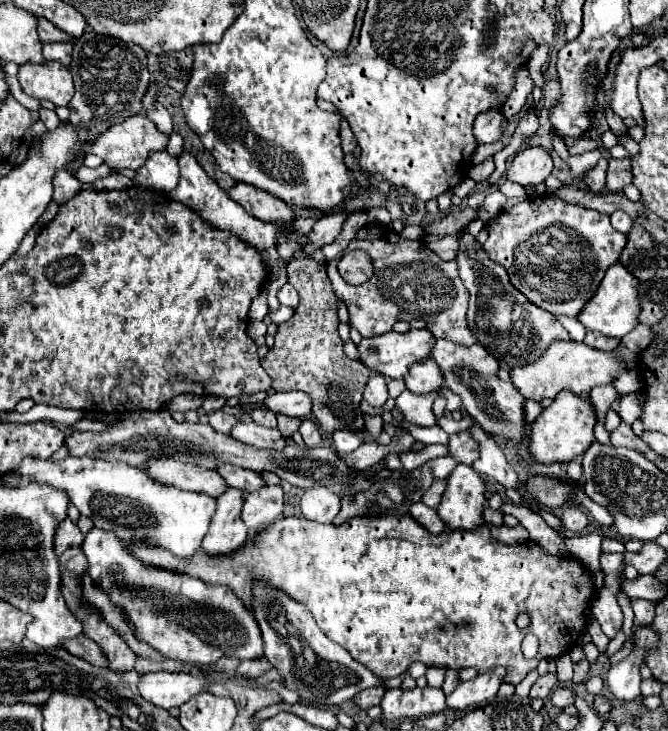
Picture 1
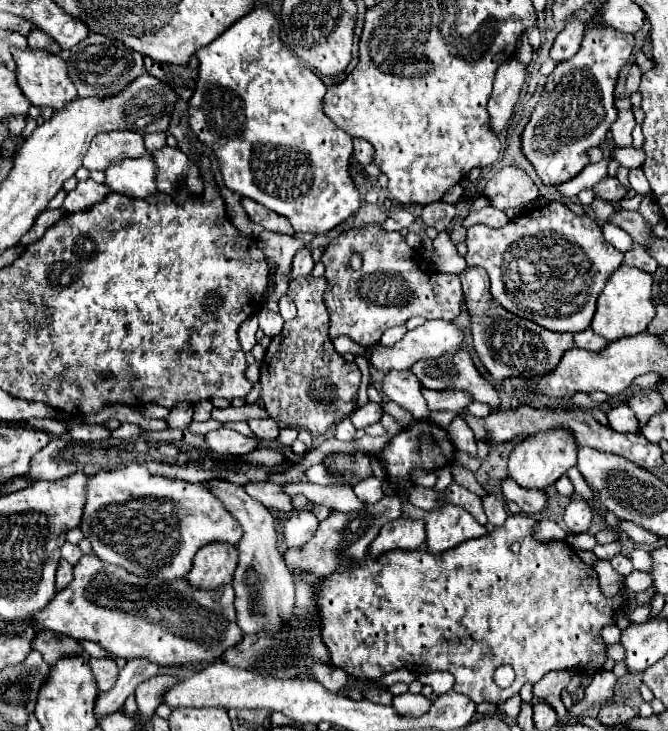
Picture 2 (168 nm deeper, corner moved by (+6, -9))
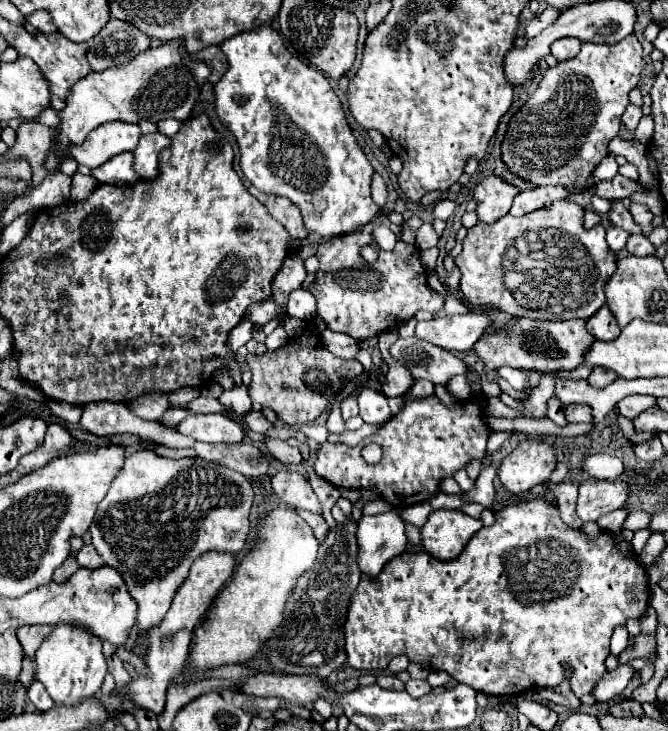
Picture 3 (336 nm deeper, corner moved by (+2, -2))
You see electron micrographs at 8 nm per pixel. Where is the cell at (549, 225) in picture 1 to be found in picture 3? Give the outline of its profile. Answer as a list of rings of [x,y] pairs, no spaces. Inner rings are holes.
[[[568,199],[554,201],[550,209],[538,209],[522,217],[504,215],[492,225],[476,223],[468,229],[462,253],[454,257],[454,263],[462,273],[460,291],[472,305],[496,305],[500,311],[514,317],[544,321],[588,319],[606,305],[604,285],[616,271],[616,255],[610,251],[604,235],[606,229],[602,225],[586,229],[584,209]]]

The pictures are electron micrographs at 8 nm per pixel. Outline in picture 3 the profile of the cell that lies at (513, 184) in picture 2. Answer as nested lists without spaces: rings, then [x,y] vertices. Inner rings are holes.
[[[486,177],[474,189],[476,215],[484,223],[494,223],[504,217],[512,205],[512,199],[518,195],[518,189],[502,181],[500,177]]]

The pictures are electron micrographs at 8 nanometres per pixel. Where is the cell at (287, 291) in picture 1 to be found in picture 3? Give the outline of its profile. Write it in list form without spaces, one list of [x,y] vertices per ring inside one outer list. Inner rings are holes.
[[[296,289],[290,293],[286,309],[288,309],[288,315],[292,317],[312,321],[316,317],[316,299],[310,295],[310,291]]]

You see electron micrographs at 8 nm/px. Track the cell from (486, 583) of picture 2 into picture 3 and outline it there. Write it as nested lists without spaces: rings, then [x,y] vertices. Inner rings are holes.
[[[532,499],[532,501],[520,501],[516,505],[508,505],[494,513],[496,523],[492,527],[482,527],[466,545],[466,549],[458,555],[458,559],[452,561],[438,561],[430,557],[428,553],[402,553],[386,563],[384,571],[376,579],[364,579],[360,581],[360,587],[356,589],[356,595],[352,595],[352,603],[348,607],[348,619],[344,625],[346,633],[346,655],[348,665],[354,669],[386,669],[390,659],[396,655],[406,655],[410,661],[426,667],[426,669],[438,669],[450,673],[458,683],[466,683],[472,689],[486,693],[486,695],[520,695],[528,689],[540,689],[540,687],[556,687],[562,681],[562,665],[570,665],[574,669],[570,677],[570,687],[576,697],[582,697],[584,693],[590,693],[594,685],[604,677],[606,667],[604,659],[610,653],[610,637],[614,627],[626,625],[628,619],[640,619],[650,601],[650,589],[648,589],[648,573],[644,565],[636,559],[634,553],[626,555],[618,549],[616,537],[608,531],[600,531],[598,537],[590,539],[582,529],[568,527],[558,513],[558,507],[546,499]]]

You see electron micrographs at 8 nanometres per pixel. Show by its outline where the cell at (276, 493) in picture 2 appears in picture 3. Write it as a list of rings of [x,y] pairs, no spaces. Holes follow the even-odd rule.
[[[278,471],[272,477],[274,493],[294,509],[308,509],[312,513],[322,513],[322,505],[312,491],[308,479],[296,471]]]

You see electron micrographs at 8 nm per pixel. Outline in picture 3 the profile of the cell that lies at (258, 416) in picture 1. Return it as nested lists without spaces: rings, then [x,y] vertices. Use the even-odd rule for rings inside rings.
[[[254,409],[244,417],[244,421],[246,421],[246,425],[248,425],[252,431],[256,431],[256,433],[268,433],[268,431],[274,429],[274,425],[272,425],[260,411],[254,411]]]

